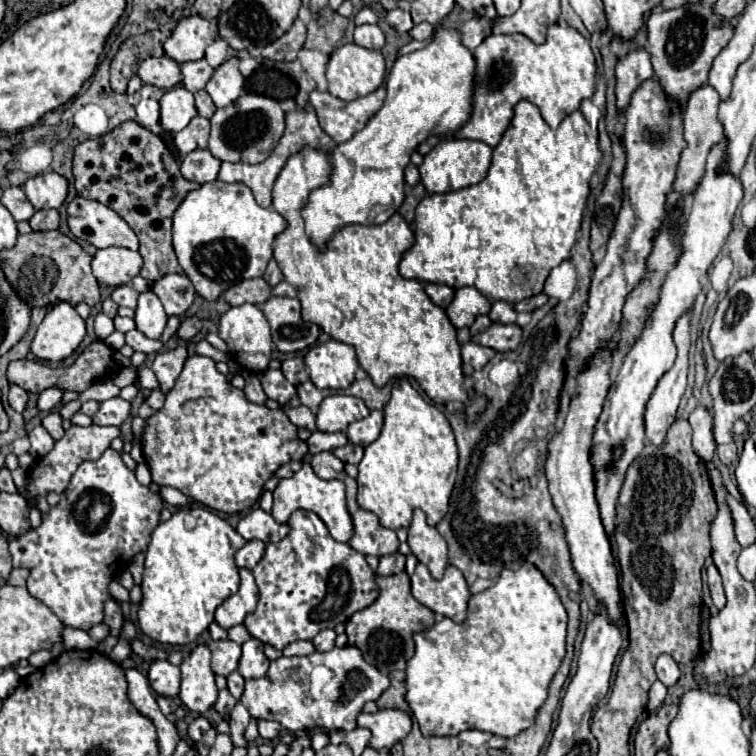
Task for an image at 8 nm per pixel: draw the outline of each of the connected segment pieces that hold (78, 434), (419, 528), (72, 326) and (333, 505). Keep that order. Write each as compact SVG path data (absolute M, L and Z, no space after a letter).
M92 424L88 428L70 426L66 430L64 438L56 442L52 452L48 456L44 456L42 460L38 460L32 466L32 470L28 472L28 490L30 490L30 496L32 496L32 506L36 504L36 500L34 500L36 496L46 496L48 492L58 492L60 494L68 486L76 468L86 460L98 460L116 436L120 436L118 426L96 426L96 424Z
M418 508L414 510L414 518L408 528L408 546L412 554L428 566L434 578L440 578L444 574L444 568L448 566L446 540L434 526L426 524L426 514Z
M58 302L38 326L38 332L32 340L32 352L40 360L60 362L78 348L84 336L86 326L82 316L72 304Z
M302 464L300 472L296 472L290 478L284 478L278 482L274 494L274 506L272 506L272 516L276 522L286 522L290 518L290 514L298 508L304 510L312 510L316 512L322 522L328 526L330 534L334 540L338 542L348 542L354 534L354 524L352 524L352 516L346 508L346 494L344 494L344 482L342 480L322 480L314 474L310 464Z

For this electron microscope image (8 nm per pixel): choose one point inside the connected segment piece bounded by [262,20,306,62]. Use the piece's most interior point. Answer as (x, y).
(285, 49)

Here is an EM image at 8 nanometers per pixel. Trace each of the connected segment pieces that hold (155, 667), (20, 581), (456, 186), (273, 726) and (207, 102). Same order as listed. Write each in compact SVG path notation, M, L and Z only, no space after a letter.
M168 660L152 662L150 672L148 672L148 680L150 680L150 686L160 696L174 698L180 692L180 668L170 664Z
M14 568L8 576L8 582L12 586L26 586L26 578L28 578L28 570L26 568Z
M442 138L426 156L424 162L420 166L420 176L422 176L422 184L426 186L426 190L430 194L440 194L440 192L452 192L452 190L460 190L472 184L478 184L488 168L490 168L490 160L492 160L492 148L480 140L466 140L466 138Z
M258 719L258 731L262 738L274 740L282 734L282 726L276 724L276 721Z
M198 90L198 92L194 92L194 100L196 100L198 116L202 116L202 118L210 118L212 112L216 110L216 106L214 106L214 102L212 102L212 98L208 96L206 90Z

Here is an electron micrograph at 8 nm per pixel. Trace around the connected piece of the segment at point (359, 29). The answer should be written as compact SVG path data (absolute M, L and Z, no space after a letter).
M376 24L356 26L356 30L354 30L354 42L358 46L370 48L370 50L380 50L384 46L384 32Z

